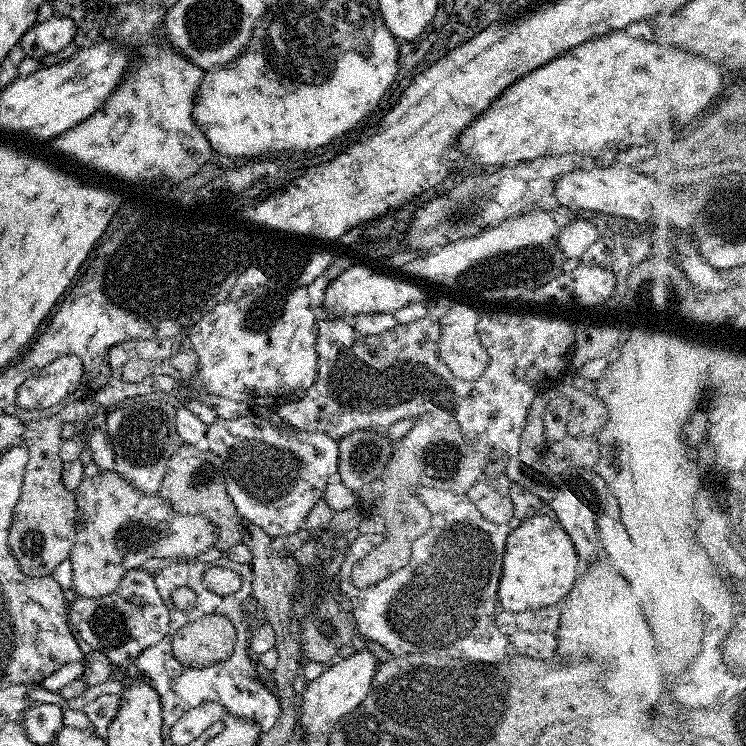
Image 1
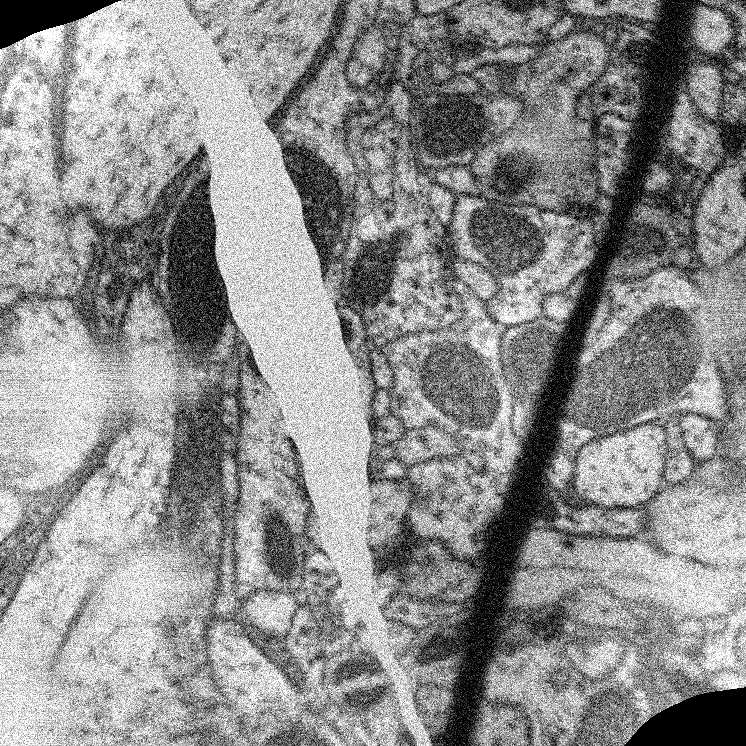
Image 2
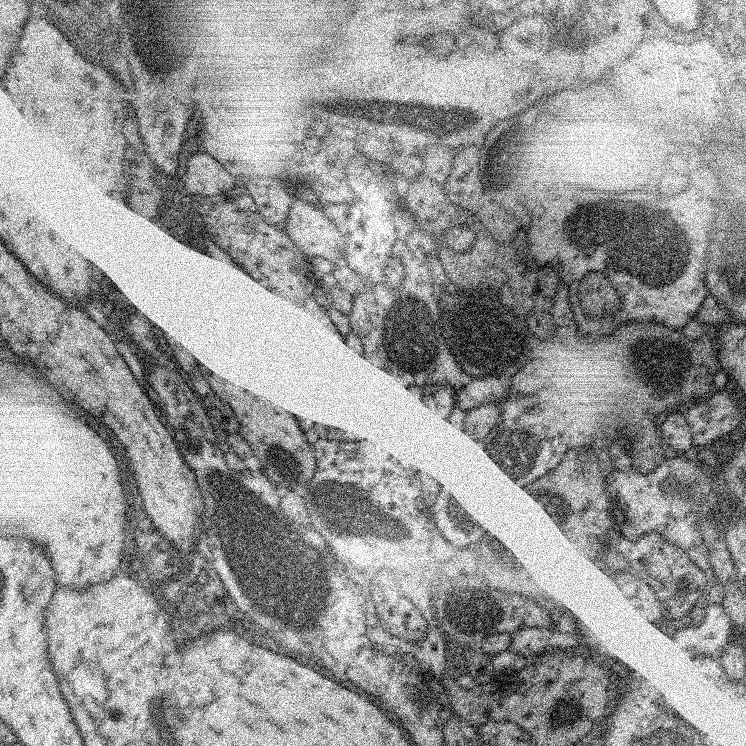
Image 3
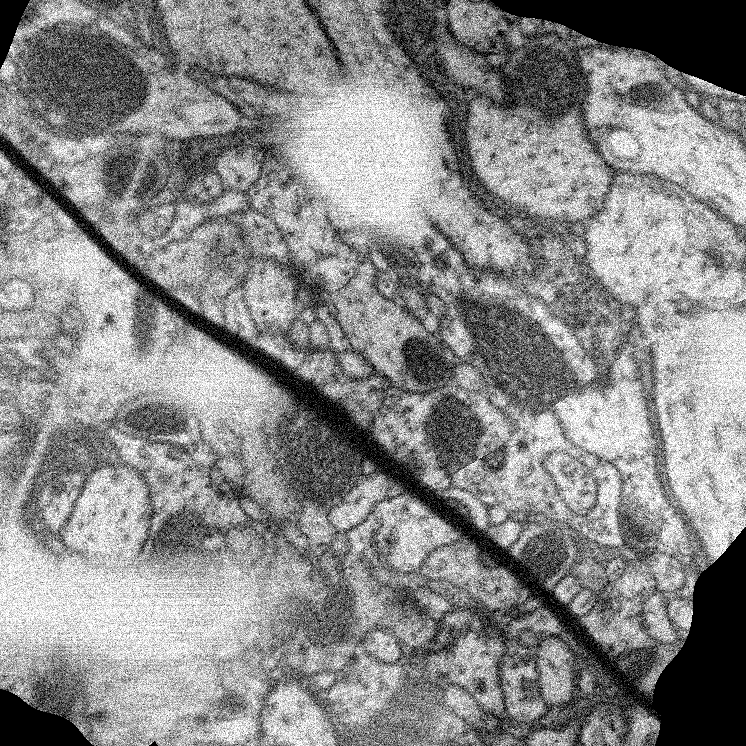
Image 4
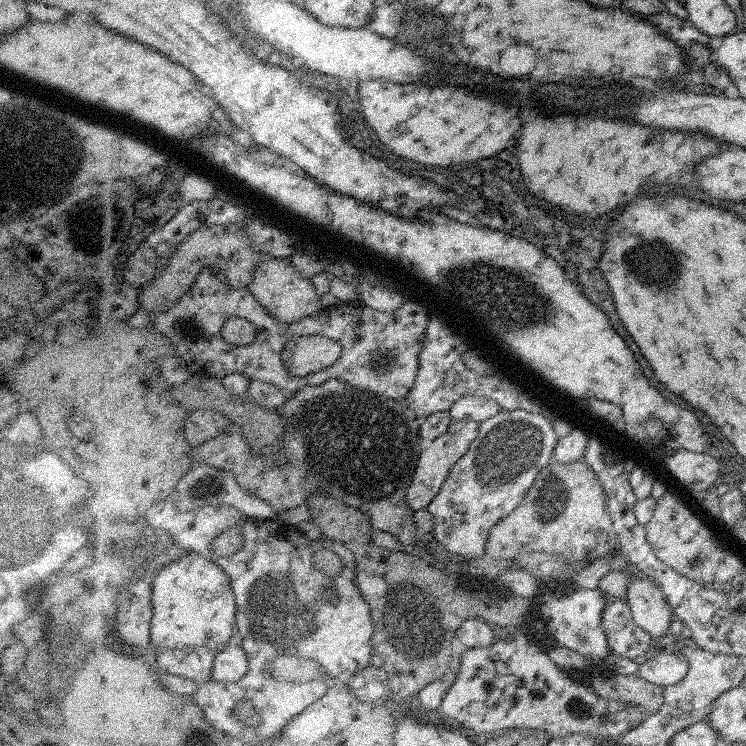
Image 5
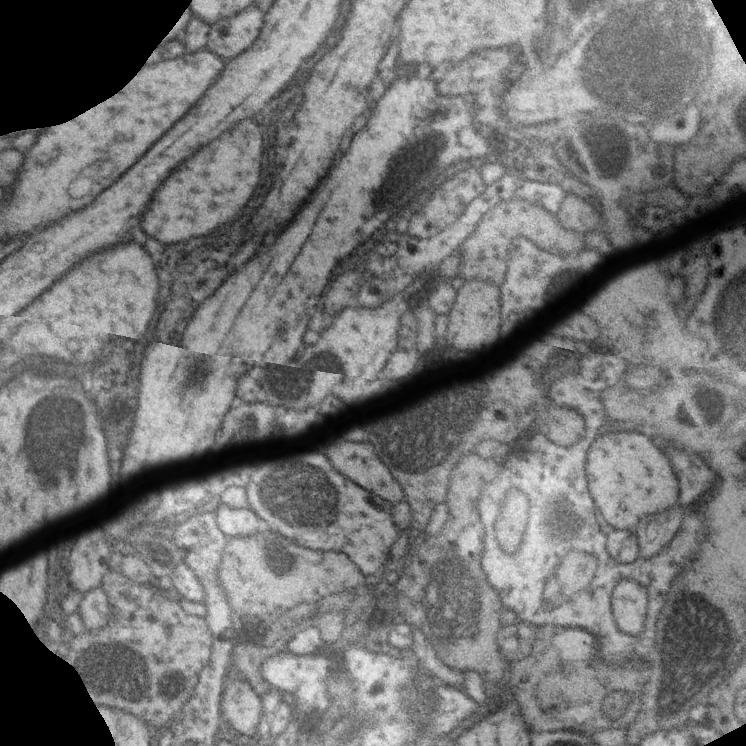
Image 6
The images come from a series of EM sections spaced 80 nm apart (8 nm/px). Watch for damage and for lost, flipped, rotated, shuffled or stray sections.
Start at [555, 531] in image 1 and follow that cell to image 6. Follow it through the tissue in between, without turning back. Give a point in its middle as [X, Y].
[628, 477]

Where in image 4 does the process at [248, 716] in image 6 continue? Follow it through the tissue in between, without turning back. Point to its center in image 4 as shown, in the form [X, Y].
[556, 664]

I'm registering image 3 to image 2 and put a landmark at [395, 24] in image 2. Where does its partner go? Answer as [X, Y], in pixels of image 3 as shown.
[456, 722]

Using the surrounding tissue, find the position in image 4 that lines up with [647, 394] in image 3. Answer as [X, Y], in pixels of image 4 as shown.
[361, 607]

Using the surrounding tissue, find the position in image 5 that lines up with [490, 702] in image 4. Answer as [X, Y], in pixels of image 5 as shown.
[600, 651]

